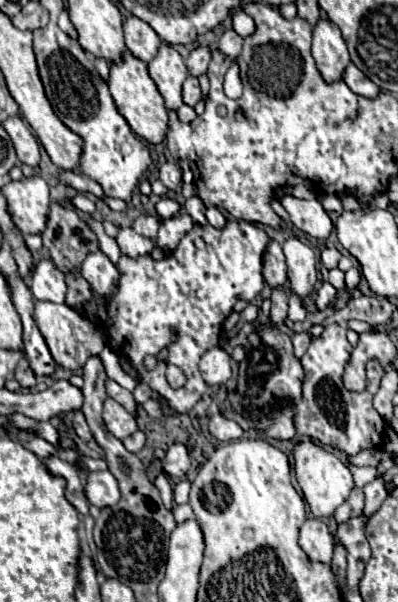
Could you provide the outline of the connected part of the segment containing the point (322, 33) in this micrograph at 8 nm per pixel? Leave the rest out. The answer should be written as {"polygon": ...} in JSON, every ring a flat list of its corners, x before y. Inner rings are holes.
{"polygon":[[320,18,314,26,312,56,326,82,340,80,344,68,350,64,350,56,346,42,342,40,342,32,328,18]]}

